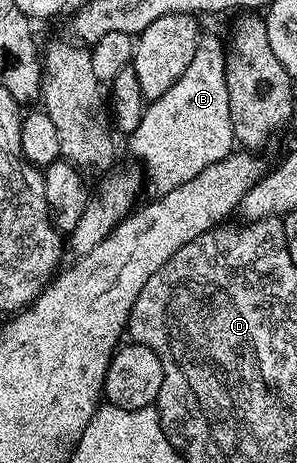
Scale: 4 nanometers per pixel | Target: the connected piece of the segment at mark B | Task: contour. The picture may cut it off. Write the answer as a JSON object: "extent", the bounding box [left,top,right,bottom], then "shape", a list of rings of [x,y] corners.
{"extent":[128,33,235,194],"shape":[[[203,33],[196,44],[196,52],[192,55],[192,64],[184,68],[184,76],[152,103],[149,103],[136,127],[136,132],[128,135],[130,150],[139,158],[147,183],[155,186],[158,194],[167,194],[172,188],[179,187],[192,176],[204,172],[217,162],[223,162],[235,149],[232,116],[228,112],[228,84],[226,83],[226,56],[228,50],[214,34]]]}

